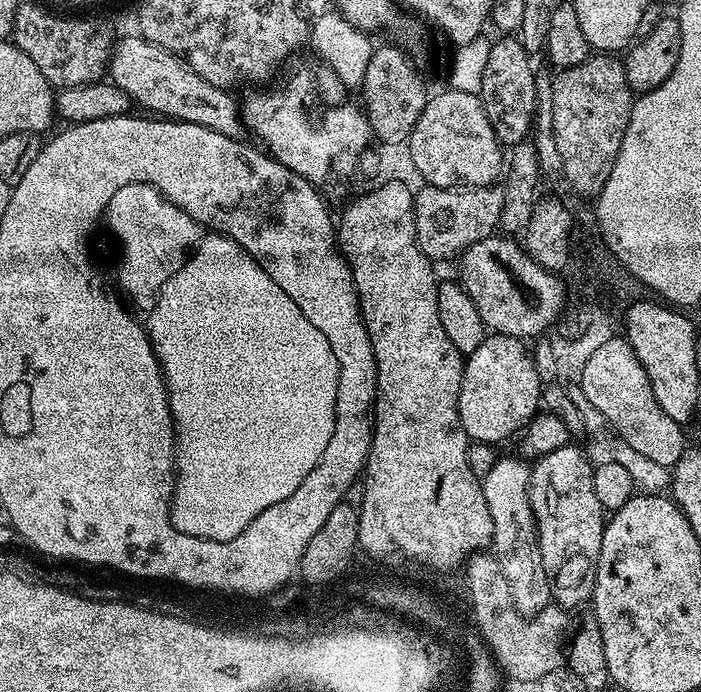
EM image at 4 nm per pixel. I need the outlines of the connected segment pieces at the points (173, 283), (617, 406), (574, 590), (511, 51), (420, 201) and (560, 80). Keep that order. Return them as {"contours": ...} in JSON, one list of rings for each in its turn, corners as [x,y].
{"contours":[[[[208,234],[197,244],[188,260],[180,270],[164,286],[157,296],[157,304],[147,313],[146,327],[148,337],[152,340],[152,349],[160,363],[164,374],[164,384],[168,388],[168,405],[172,411],[172,427],[176,430],[176,467],[174,487],[172,489],[172,524],[182,534],[190,533],[194,538],[203,540],[229,540],[238,538],[242,530],[262,514],[270,506],[290,498],[298,486],[302,486],[302,478],[318,466],[322,454],[326,454],[326,446],[330,443],[330,434],[334,434],[336,421],[336,395],[338,394],[338,358],[334,358],[334,350],[330,350],[330,342],[326,342],[326,334],[302,314],[300,307],[262,270],[262,266],[238,242],[229,236]]],[[[617,338],[605,342],[587,359],[580,374],[582,389],[586,397],[609,420],[610,427],[627,443],[644,454],[659,466],[669,470],[683,458],[685,429],[654,398],[654,390],[650,386],[650,378],[638,362],[634,350],[628,345],[627,339]]],[[[569,442],[553,452],[547,452],[531,465],[528,478],[528,497],[536,519],[536,538],[542,554],[542,566],[552,578],[551,599],[565,609],[573,610],[579,604],[587,605],[596,585],[598,554],[602,550],[602,534],[606,523],[606,510],[594,494],[593,465],[583,447],[575,448]]],[[[504,34],[492,40],[486,71],[482,73],[482,90],[479,97],[486,110],[486,118],[501,145],[518,144],[533,131],[538,98],[532,62],[533,57],[523,50],[515,35]]],[[[423,185],[413,197],[416,240],[433,262],[457,259],[474,242],[493,235],[499,227],[504,191],[497,185],[485,188],[442,188]]],[[[592,54],[578,66],[557,71],[556,81],[552,84],[550,103],[553,108],[553,134],[561,155],[560,172],[568,179],[568,188],[573,193],[585,198],[595,198],[606,186],[610,170],[618,158],[626,126],[630,122],[634,93],[626,78],[624,60],[612,54]]]]}

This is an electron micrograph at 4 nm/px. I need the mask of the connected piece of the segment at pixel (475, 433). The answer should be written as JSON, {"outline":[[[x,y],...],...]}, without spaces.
{"outline":[[[485,335],[478,350],[467,353],[458,394],[458,414],[469,441],[498,445],[515,428],[523,429],[542,404],[542,383],[529,345],[519,336]]]}

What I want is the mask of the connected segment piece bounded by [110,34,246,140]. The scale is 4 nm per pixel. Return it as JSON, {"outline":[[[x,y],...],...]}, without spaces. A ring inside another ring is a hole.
{"outline":[[[133,34],[115,45],[110,61],[110,80],[117,84],[137,104],[149,108],[152,114],[170,120],[183,120],[185,124],[197,124],[214,130],[231,140],[244,140],[246,125],[241,105],[231,91],[210,86],[202,74],[194,74],[181,56],[170,54],[162,46]]]}

